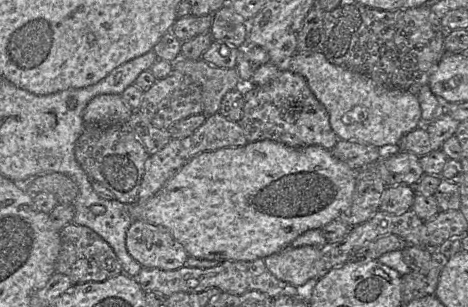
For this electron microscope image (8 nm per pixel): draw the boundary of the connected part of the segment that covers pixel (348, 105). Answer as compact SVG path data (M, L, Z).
M321 51L297 52L284 64L283 69L306 79L314 96L326 108L330 126L339 139L373 145L380 149L380 158L385 156L385 151L390 153L401 151L398 148L401 138L422 124L421 108L416 95L405 90L388 88L366 74L335 65L329 62Z

